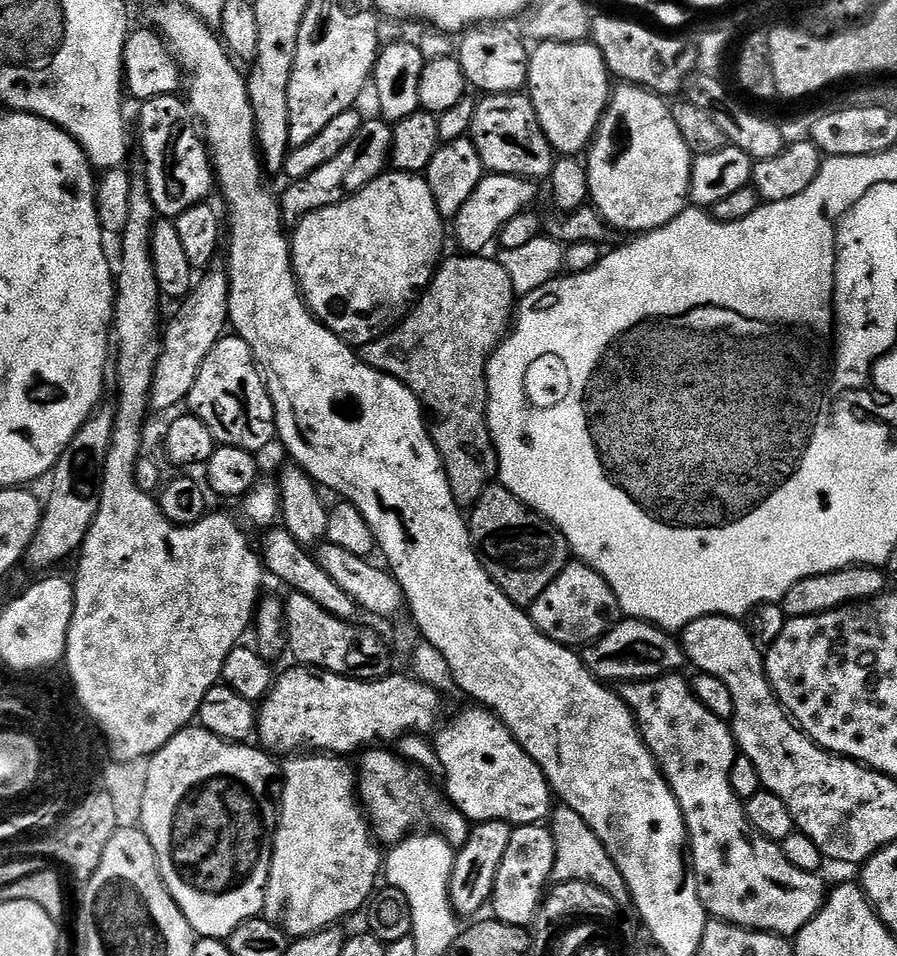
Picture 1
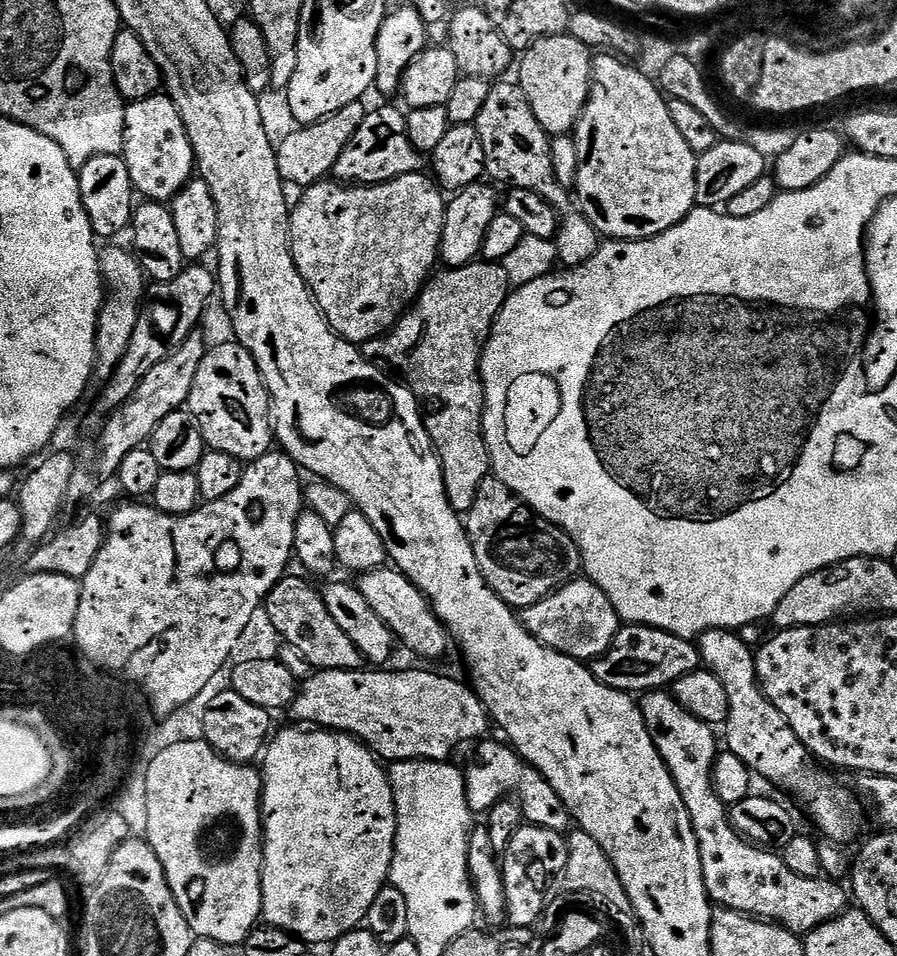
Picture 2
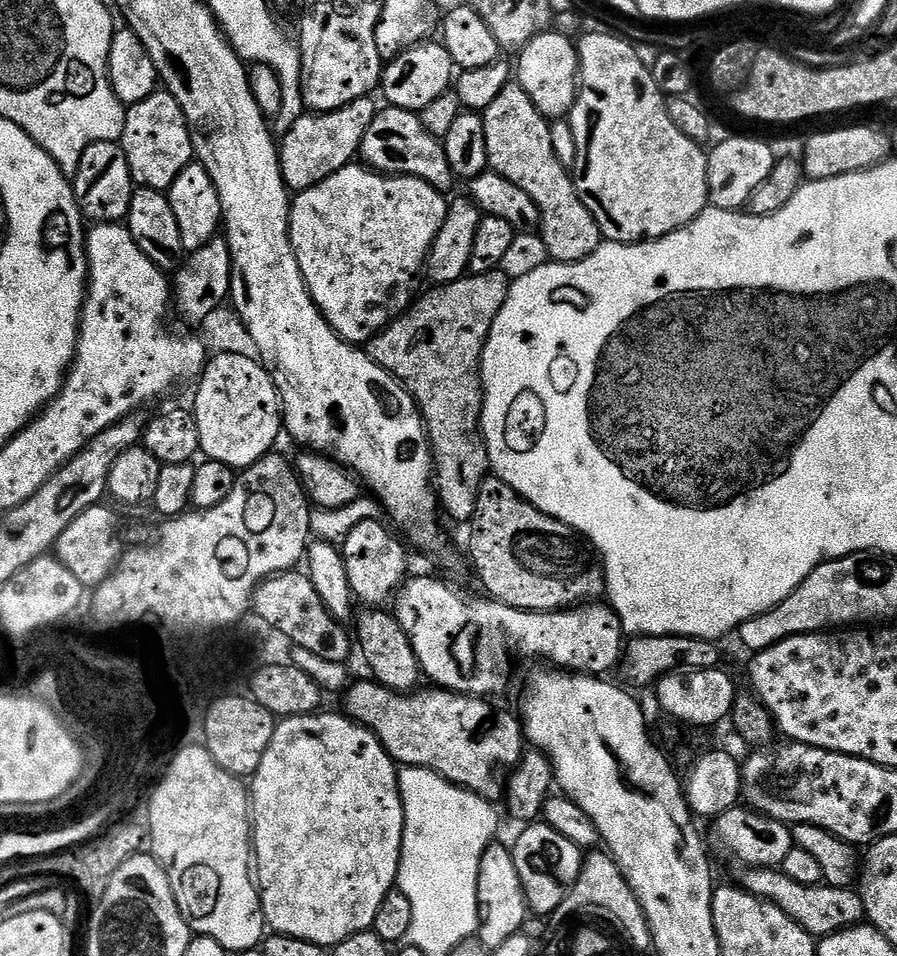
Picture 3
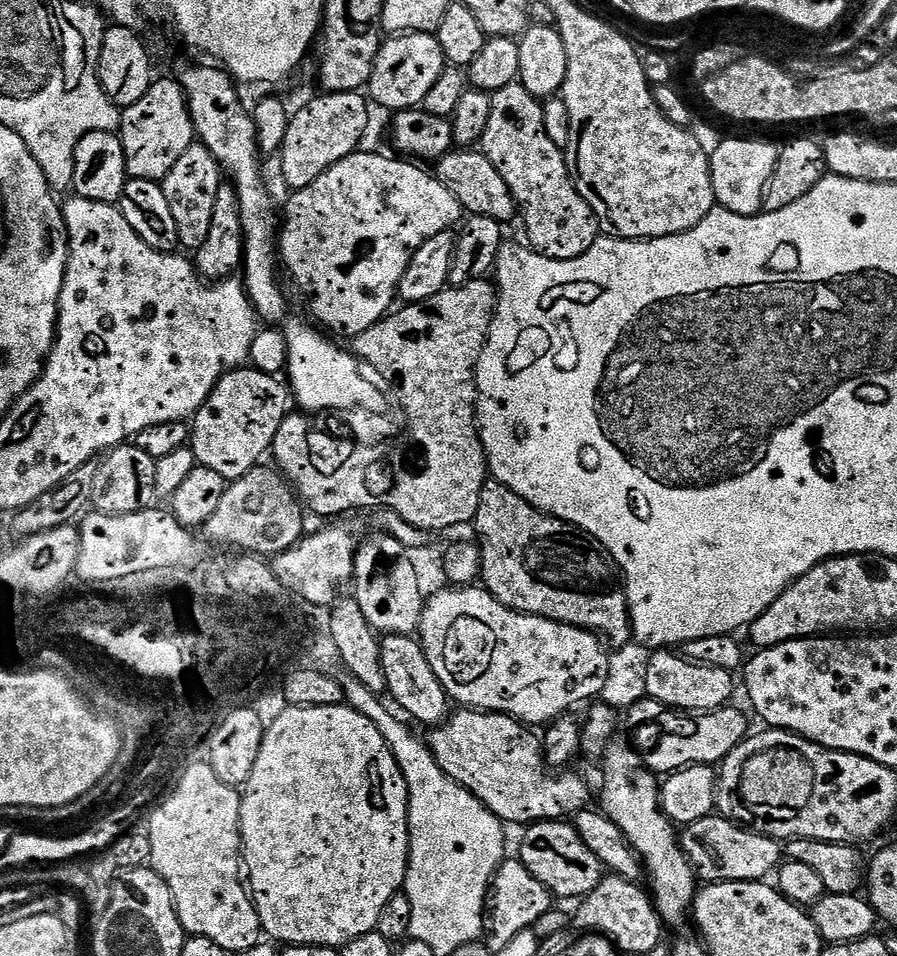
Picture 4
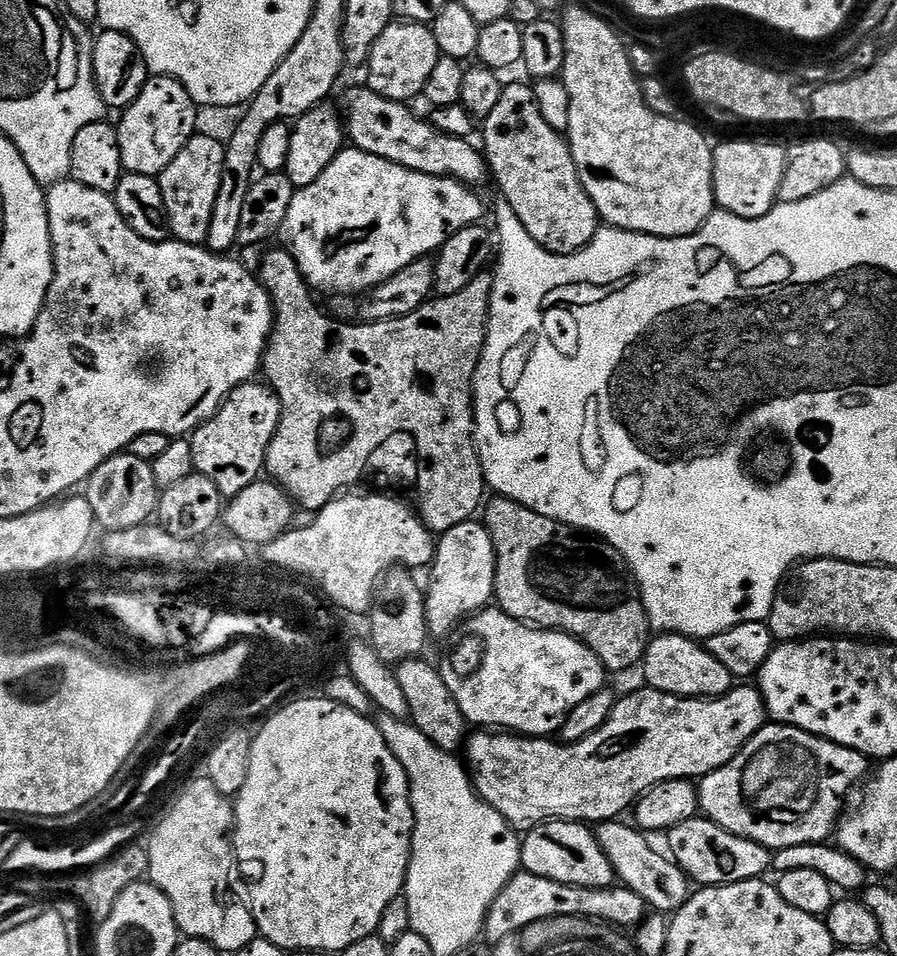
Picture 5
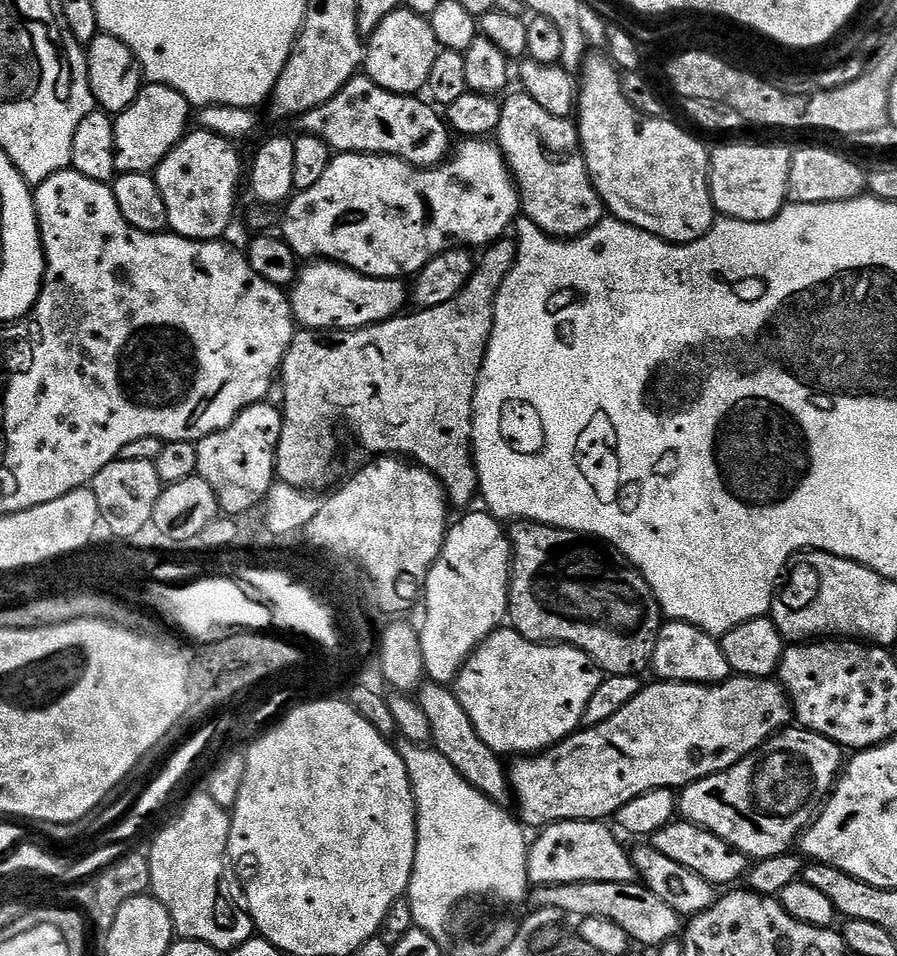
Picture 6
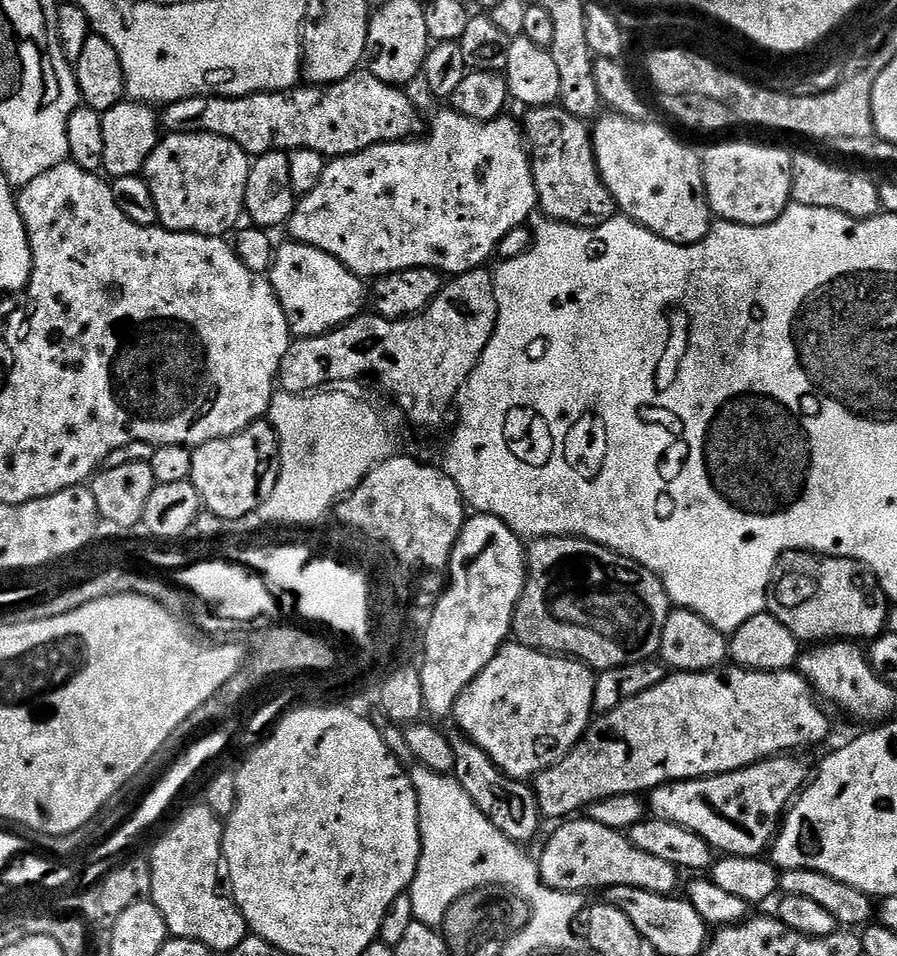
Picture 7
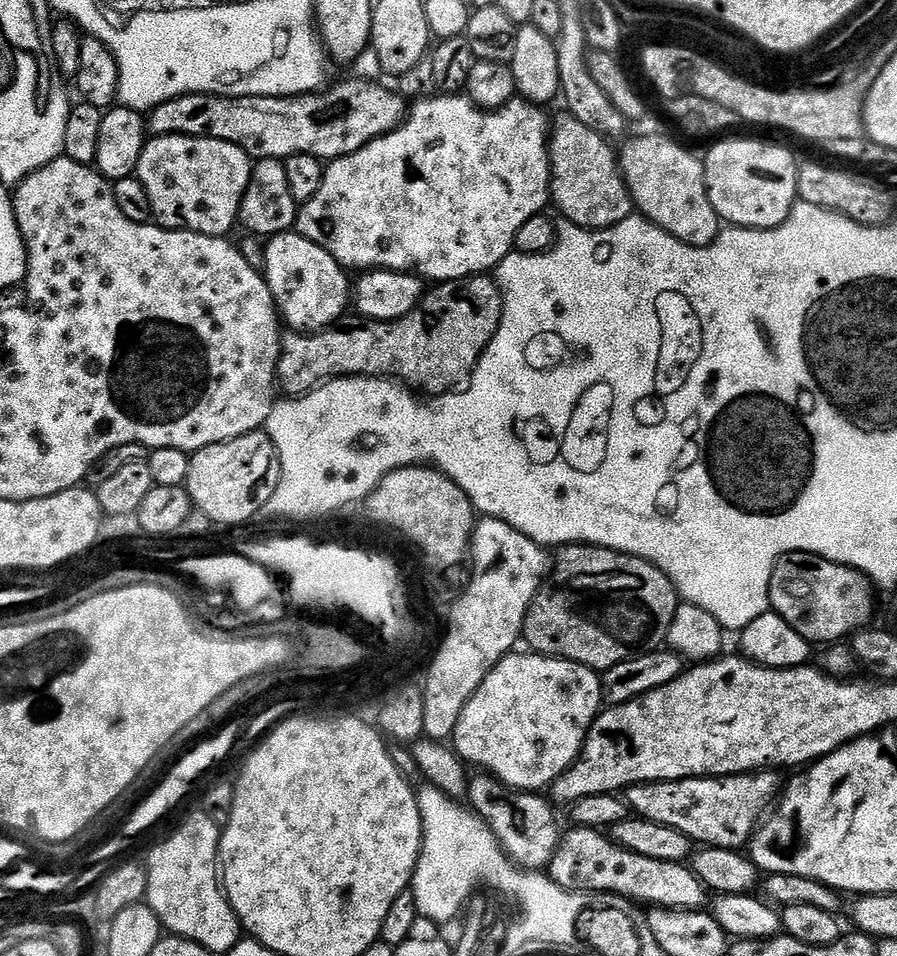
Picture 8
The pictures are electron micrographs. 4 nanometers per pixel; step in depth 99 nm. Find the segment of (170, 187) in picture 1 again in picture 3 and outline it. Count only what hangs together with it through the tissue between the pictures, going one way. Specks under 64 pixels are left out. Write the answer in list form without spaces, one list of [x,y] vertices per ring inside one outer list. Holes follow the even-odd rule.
[[[157,90],[142,102],[131,105],[127,114],[122,143],[133,181],[141,188],[167,193],[174,178],[178,178],[184,167],[194,160],[192,135],[188,133],[188,123],[180,104],[167,90]]]

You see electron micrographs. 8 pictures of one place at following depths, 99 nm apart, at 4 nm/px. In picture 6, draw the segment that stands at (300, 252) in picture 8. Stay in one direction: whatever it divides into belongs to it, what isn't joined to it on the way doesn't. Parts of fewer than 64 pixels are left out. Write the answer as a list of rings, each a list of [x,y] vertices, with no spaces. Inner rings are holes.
[[[313,259],[295,273],[296,285],[290,288],[292,318],[301,329],[327,332],[350,328],[368,328],[371,324],[381,324],[405,311],[404,303],[410,300],[410,288],[403,279],[394,276],[363,276],[360,272],[337,264],[334,260]]]

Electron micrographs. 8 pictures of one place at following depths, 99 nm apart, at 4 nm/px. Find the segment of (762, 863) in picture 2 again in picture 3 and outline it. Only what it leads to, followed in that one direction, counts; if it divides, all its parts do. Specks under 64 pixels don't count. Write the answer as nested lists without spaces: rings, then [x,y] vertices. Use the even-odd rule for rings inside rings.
[[[749,868],[743,874],[744,891],[763,900],[769,900],[771,904],[781,908],[814,938],[823,938],[841,932],[844,928],[857,927],[865,919],[864,903],[860,893],[852,888],[831,888],[823,882],[814,886],[802,886],[792,878],[786,878],[784,871],[775,868]]]

